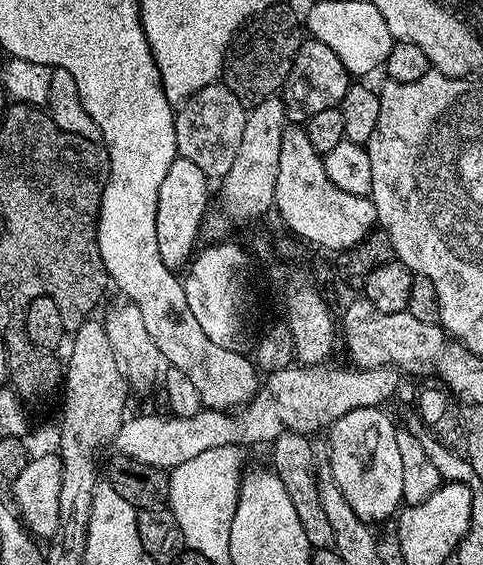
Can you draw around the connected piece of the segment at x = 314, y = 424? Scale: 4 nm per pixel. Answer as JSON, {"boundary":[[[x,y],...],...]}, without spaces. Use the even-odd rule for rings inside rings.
{"boundary":[[[347,367],[344,373],[336,375],[330,393],[322,375],[314,368],[276,369],[266,374],[267,381],[265,377],[265,383],[260,384],[255,396],[239,412],[203,407],[192,417],[158,417],[151,413],[148,417],[135,417],[132,421],[130,418],[124,420],[117,431],[113,445],[123,452],[120,454],[124,458],[170,471],[189,459],[197,459],[201,451],[209,451],[213,447],[248,447],[247,445],[259,445],[262,441],[273,443],[282,433],[315,435],[322,425],[323,428],[330,426],[335,418],[349,411],[380,406],[383,403],[381,401],[391,396],[399,385],[399,377],[395,373],[398,372],[391,367],[362,371]]]}

